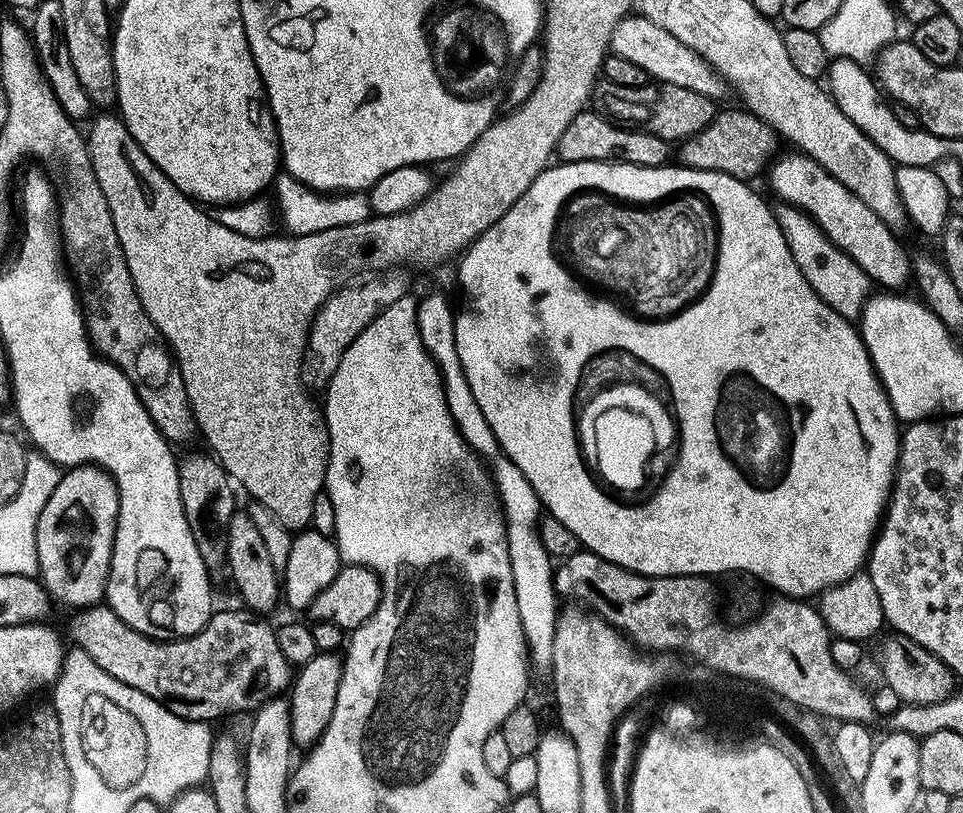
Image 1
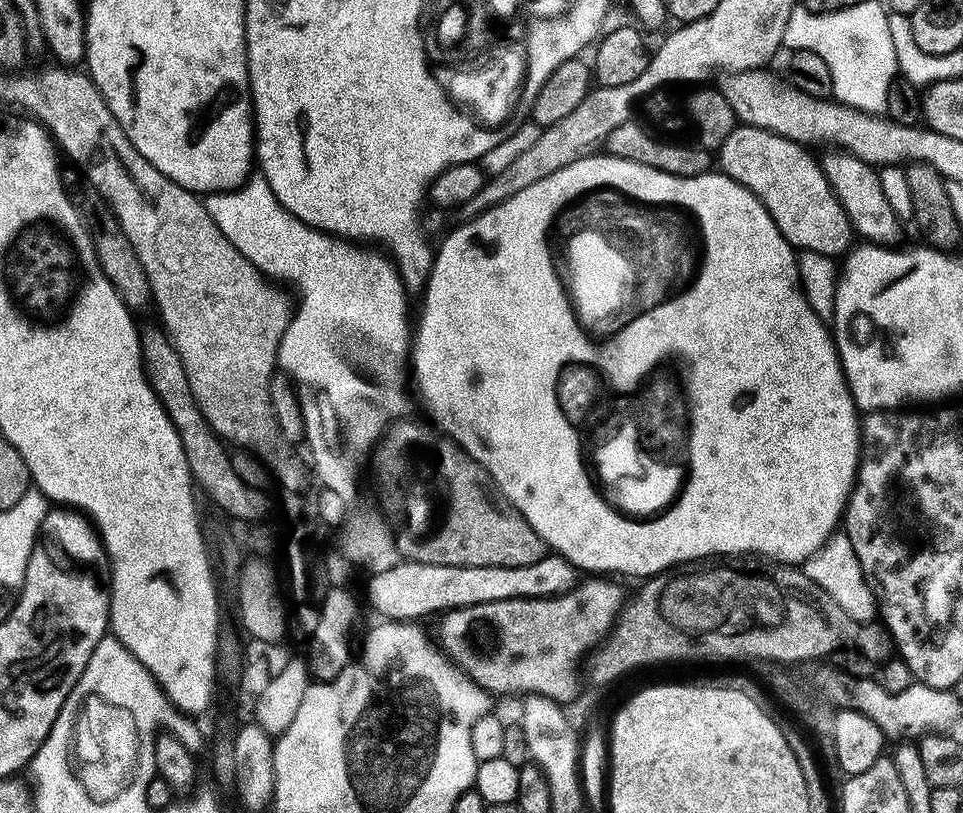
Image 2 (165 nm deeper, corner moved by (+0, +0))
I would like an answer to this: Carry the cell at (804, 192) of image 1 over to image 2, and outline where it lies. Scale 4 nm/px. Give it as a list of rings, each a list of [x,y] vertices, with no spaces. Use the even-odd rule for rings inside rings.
[[[737,126],[718,149],[718,168],[760,199],[793,249],[840,258],[853,247],[852,223],[838,202],[821,161],[808,152],[811,151],[805,145],[764,128]]]

